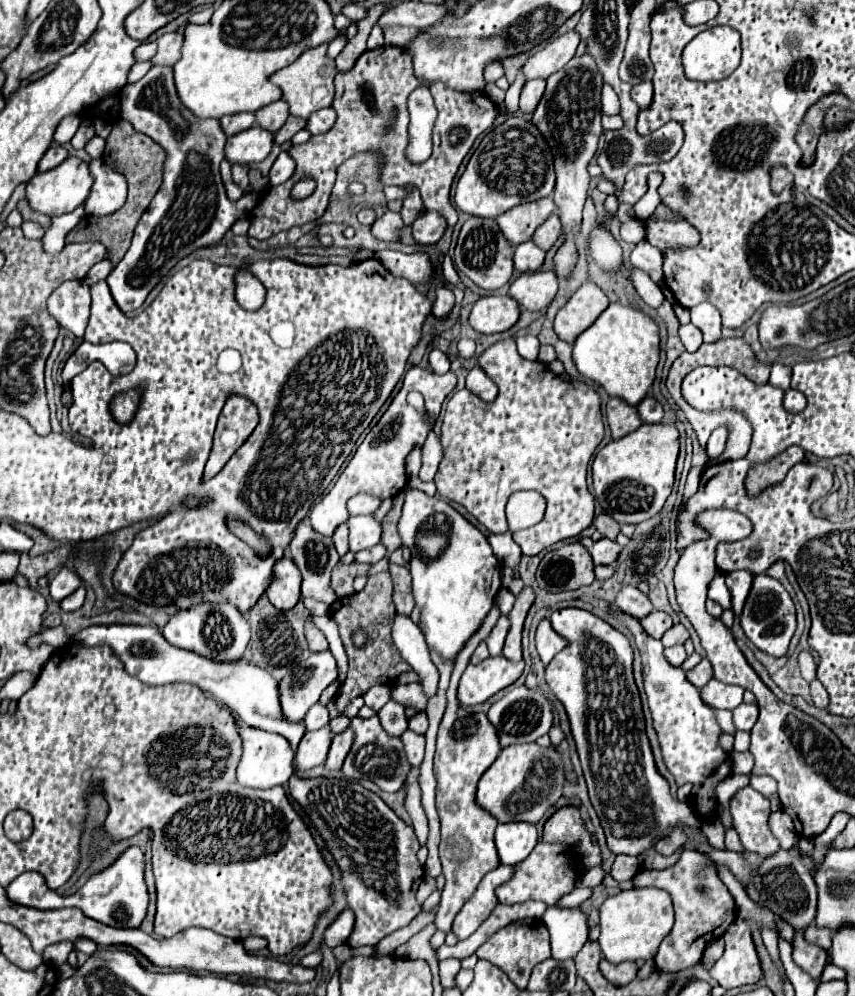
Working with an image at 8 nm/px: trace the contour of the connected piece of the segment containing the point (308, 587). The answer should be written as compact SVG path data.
M301 522L295 530L295 536L293 536L293 542L291 542L287 554L297 564L299 572L303 576L301 596L303 598L315 598L315 600L321 600L321 602L331 606L337 600L337 594L331 590L331 570L339 562L339 554L333 546L333 540L327 538L327 536L317 534L315 530L311 530L311 526L307 522Z

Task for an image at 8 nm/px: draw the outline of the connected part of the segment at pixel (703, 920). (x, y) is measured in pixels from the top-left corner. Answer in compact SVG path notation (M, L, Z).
M685 850L681 854L681 860L675 866L665 868L661 872L639 870L633 882L635 886L663 888L665 892L671 894L675 904L675 926L667 934L667 938L661 942L659 952L655 956L655 964L659 970L679 972L699 964L707 942L711 938L723 936L727 926L735 920L735 900L731 892L719 880L715 868L711 866L711 860L697 850Z

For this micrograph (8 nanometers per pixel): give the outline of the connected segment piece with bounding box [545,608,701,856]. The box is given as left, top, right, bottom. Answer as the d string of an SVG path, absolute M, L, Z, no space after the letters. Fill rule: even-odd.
M579 608L555 610L549 620L551 620L551 626L557 630L557 634L569 640L569 646L549 662L545 678L553 694L563 702L567 710L571 732L573 732L583 774L587 780L589 798L605 830L609 850L615 854L639 856L641 852L653 848L655 842L659 838L665 838L669 830L673 830L675 826L699 828L701 822L697 814L687 804L671 796L667 780L655 768L651 746L645 734L645 720L643 720L639 690L633 680L633 668L631 668L633 648L627 636L623 636L619 630L615 630L611 624L597 618L595 614Z

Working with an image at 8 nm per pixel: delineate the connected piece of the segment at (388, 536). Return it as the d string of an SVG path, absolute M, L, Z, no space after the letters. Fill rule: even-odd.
M397 494L393 498L393 506L391 510L385 514L383 518L383 536L381 536L381 542L387 546L389 552L397 550L403 546L401 538L399 538L399 532L397 532L397 522L399 522L399 514L401 514L401 508L403 508L403 494Z

